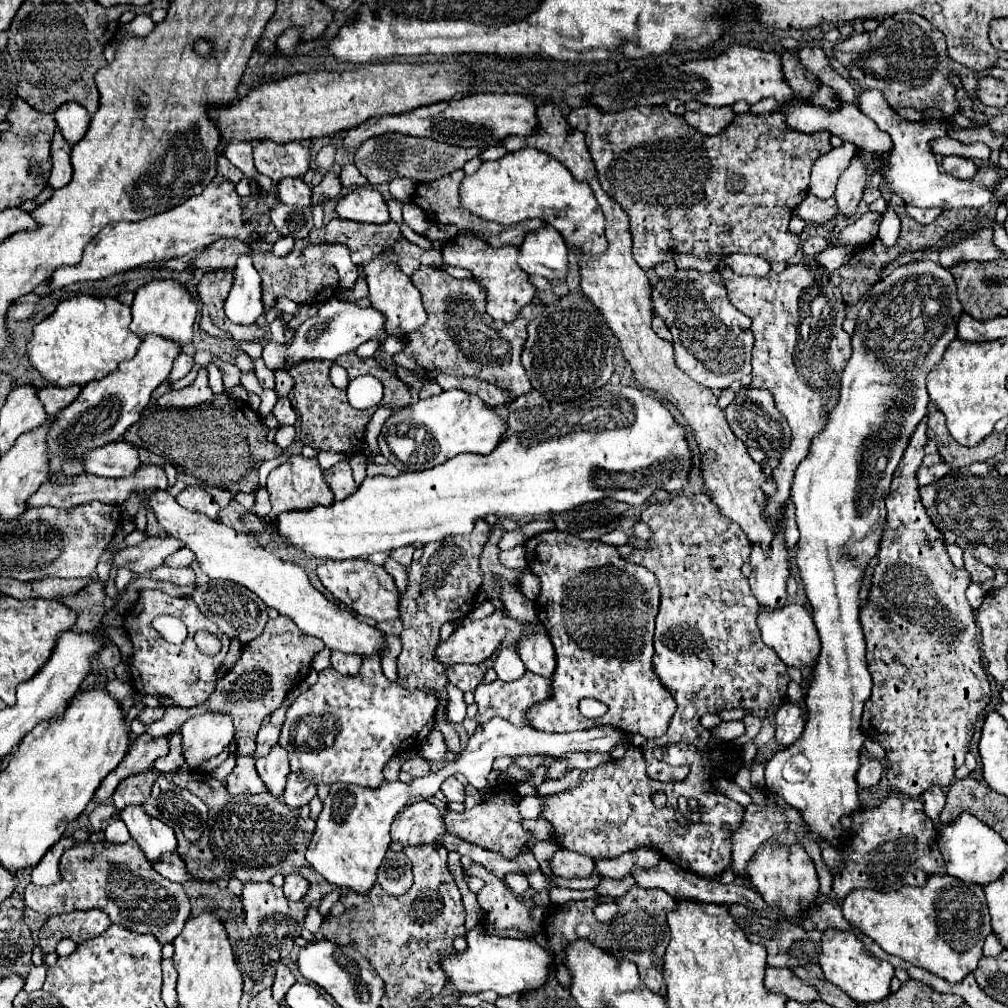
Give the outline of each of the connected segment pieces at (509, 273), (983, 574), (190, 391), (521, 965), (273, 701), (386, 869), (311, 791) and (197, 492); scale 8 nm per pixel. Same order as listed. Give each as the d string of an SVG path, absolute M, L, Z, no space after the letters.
M456 235L454 239L446 241L442 247L442 257L446 265L470 269L474 279L480 283L480 287L486 293L486 313L496 321L512 321L518 317L520 309L528 303L532 303L536 287L528 281L528 275L518 267L518 247L506 245L500 249L494 249L486 245L478 235Z
M964 551L964 567L972 575L974 583L984 583L986 579L994 577L994 571L990 567L984 567L984 563L978 563L974 559L974 553L970 553L970 551Z
M200 369L196 381L180 391L168 391L164 393L156 403L162 407L178 407L178 409L188 409L196 407L202 403L210 403L214 399L212 389L208 385L208 371Z
M476 925L466 935L466 939L468 939L468 949L466 951L456 953L456 955L442 955L442 967L444 967L444 973L448 975L448 981L452 981L456 985L456 989L462 991L462 993L480 993L480 991L490 989L490 991L498 993L500 997L508 997L508 995L514 995L514 993L522 995L526 991L534 991L534 989L544 987L548 983L550 969L556 969L552 955L542 945L538 945L532 939L504 939L504 937L496 937L496 935L486 933L482 925Z
M278 617L270 619L258 639L252 643L244 645L240 661L218 681L214 693L210 699L198 707L192 709L182 709L182 707L168 707L164 717L156 723L146 725L146 732L154 737L167 736L178 733L182 723L196 713L202 711L216 711L216 713L226 713L234 721L234 729L238 731L238 753L240 755L254 755L256 745L256 733L262 727L262 721L270 717L278 707L282 707L282 701L290 693L292 687L300 685L312 665L312 659L318 651L324 649L324 643L318 641L312 635L302 633L292 619Z
M388 851L380 869L378 869L378 885L390 895L402 895L412 887L412 867L410 859L402 851Z
M290 773L288 781L286 781L286 789L282 799L286 801L286 805L290 807L304 807L310 803L310 799L316 795L316 785L310 783L304 775L298 773Z
M196 485L186 487L184 491L180 491L180 493L176 495L176 499L178 499L178 503L180 503L182 507L186 507L186 509L200 511L200 513L208 515L210 519L218 519L220 507L218 507L218 503L212 499L212 495L210 495L208 491L204 491L202 487L196 487Z

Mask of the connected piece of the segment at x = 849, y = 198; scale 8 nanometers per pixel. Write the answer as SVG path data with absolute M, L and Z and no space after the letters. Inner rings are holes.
M856 153L850 167L840 175L838 187L836 187L836 201L838 201L838 209L842 215L850 215L856 211L858 201L862 199L862 191L866 187L868 181L868 167L862 161L862 157Z

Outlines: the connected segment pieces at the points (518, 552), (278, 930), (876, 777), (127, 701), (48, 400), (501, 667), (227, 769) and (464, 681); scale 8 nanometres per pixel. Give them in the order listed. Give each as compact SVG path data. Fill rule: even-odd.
M514 547L514 549L508 549L508 551L500 551L498 559L508 569L524 569L528 565L524 547Z
M246 883L242 893L244 913L246 913L246 925L254 933L258 945L264 949L264 953L272 961L280 961L290 955L296 937L300 937L300 931L304 929L304 919L308 907L298 901L292 903L284 897L280 887L274 887L272 883Z
M868 759L866 763L862 763L862 767L858 769L858 785L862 789L870 789L874 785L880 783L880 777L882 777L882 765L878 759Z
M116 678L112 681L109 681L105 688L108 693L112 693L112 695L114 695L114 697L116 697L118 702L120 702L122 705L126 707L133 705L132 694L134 689L129 680L126 682L122 679Z
M48 385L48 387L38 391L38 397L44 403L46 413L48 415L56 415L58 411L62 411L62 407L68 407L78 397L80 391L82 391L82 385L74 385L74 387Z
M512 645L512 647L502 649L496 663L494 663L494 669L498 673L498 679L502 679L502 681L512 681L512 679L522 677L526 667L518 655L518 647Z
M229 756L219 767L211 772L211 775L220 782L225 782L227 776L231 773L235 767L236 759L233 756Z
M478 663L478 665L452 665L448 669L448 681L464 693L468 693L468 691L474 693L478 683L482 681L484 673L486 673L484 663Z

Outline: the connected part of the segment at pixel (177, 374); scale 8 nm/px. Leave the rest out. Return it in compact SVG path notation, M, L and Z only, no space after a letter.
M182 353L182 355L178 357L178 361L174 363L174 367L172 367L172 373L168 375L168 379L166 379L166 381L174 383L174 381L182 379L184 375L188 375L188 371L192 369L192 365L194 365L194 359L192 359L192 355L188 355L188 353Z

